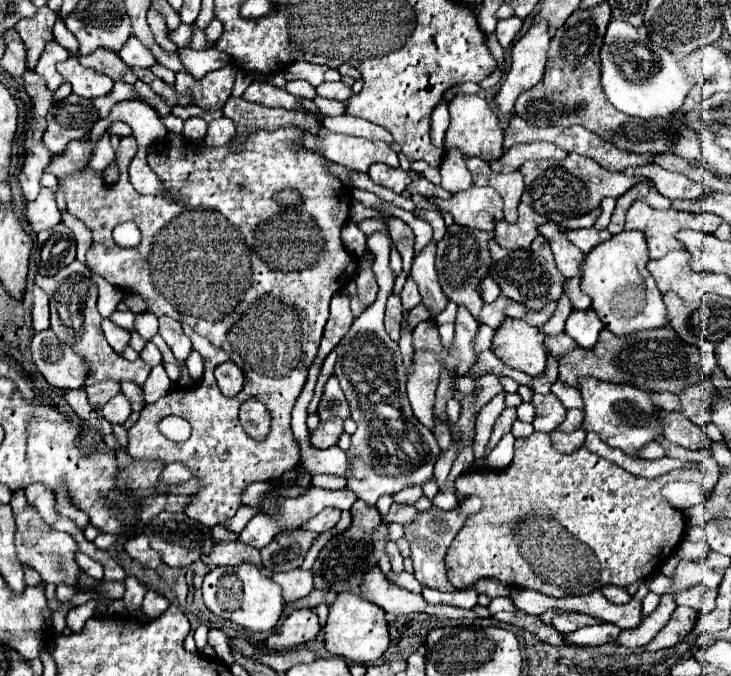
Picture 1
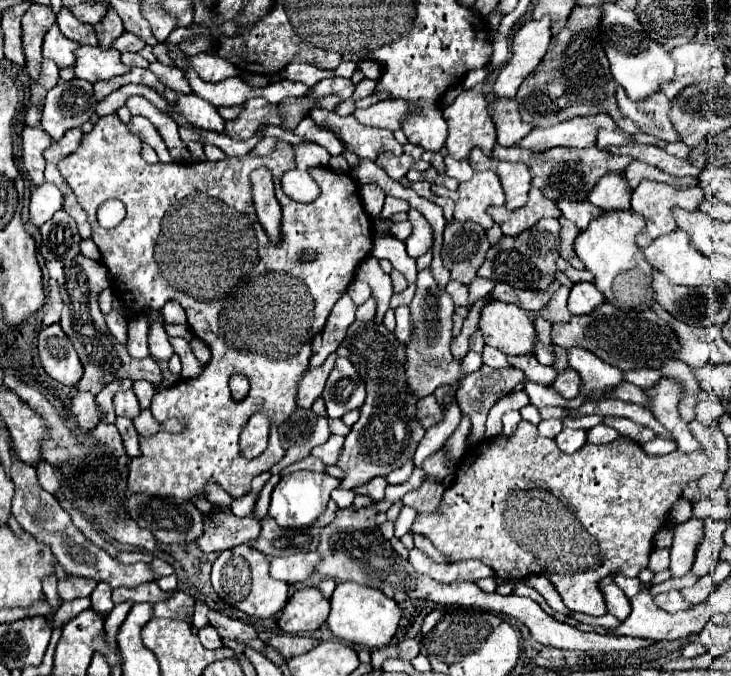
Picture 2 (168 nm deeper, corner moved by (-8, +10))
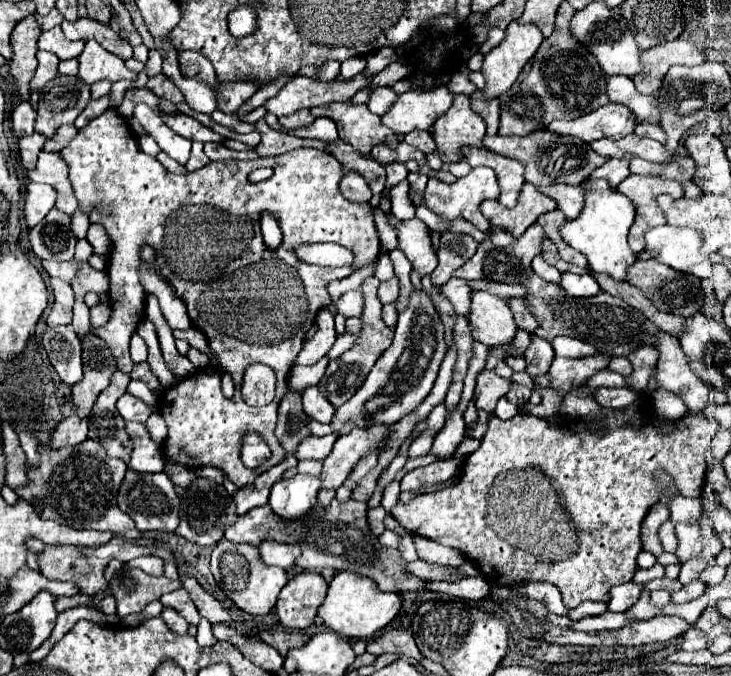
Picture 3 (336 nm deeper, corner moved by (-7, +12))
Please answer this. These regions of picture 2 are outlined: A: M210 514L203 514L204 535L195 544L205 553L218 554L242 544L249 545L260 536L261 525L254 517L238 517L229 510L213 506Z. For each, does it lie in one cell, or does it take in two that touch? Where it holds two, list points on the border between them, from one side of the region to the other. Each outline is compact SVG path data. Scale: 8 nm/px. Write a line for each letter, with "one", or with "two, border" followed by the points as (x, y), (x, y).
A: one

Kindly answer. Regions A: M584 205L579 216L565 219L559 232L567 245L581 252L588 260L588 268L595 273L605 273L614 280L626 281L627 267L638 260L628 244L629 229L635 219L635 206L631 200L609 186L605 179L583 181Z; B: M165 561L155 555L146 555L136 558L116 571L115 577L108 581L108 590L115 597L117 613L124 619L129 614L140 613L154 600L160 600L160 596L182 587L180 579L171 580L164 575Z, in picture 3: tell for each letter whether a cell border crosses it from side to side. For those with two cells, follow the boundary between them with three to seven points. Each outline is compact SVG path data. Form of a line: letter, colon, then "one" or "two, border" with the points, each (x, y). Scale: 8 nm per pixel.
A: one
B: two, border (125, 566), (139, 567), (146, 573), (155, 576), (163, 575)

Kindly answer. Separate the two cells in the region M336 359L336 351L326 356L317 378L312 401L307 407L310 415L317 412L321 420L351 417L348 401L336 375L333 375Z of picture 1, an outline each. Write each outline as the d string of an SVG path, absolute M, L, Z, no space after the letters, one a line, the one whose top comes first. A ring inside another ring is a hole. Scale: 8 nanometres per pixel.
M332 351L330 352L330 354L328 354L328 356L326 356L326 359L324 360L321 366L320 374L317 378L317 382L313 392L312 401L307 407L307 411L309 412L310 415L317 412L320 399L324 392L324 386L328 378L330 378L330 376L333 376L336 359L337 359L336 351Z
M336 375L330 376L324 386L324 392L317 408L317 414L321 420L351 417L348 401L345 398L344 392L341 390Z

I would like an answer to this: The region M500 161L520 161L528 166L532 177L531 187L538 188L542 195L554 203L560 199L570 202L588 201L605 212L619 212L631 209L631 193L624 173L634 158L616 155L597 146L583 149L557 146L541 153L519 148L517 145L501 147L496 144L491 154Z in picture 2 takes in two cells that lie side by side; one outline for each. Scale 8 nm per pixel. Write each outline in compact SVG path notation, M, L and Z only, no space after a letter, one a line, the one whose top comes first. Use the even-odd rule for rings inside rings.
M496 144L491 157L500 161L514 160L524 163L530 169L531 187L538 188L545 198L554 203L559 202L560 199L567 199L570 202L587 201L589 194L600 181L600 178L608 173L623 175L627 173L628 166L634 161L634 158L630 156L611 154L611 152L602 150L597 146L583 149L557 146L538 153L519 148L517 145L501 147Z
M608 173L600 178L587 201L605 212L619 212L631 209L631 193L626 177Z

